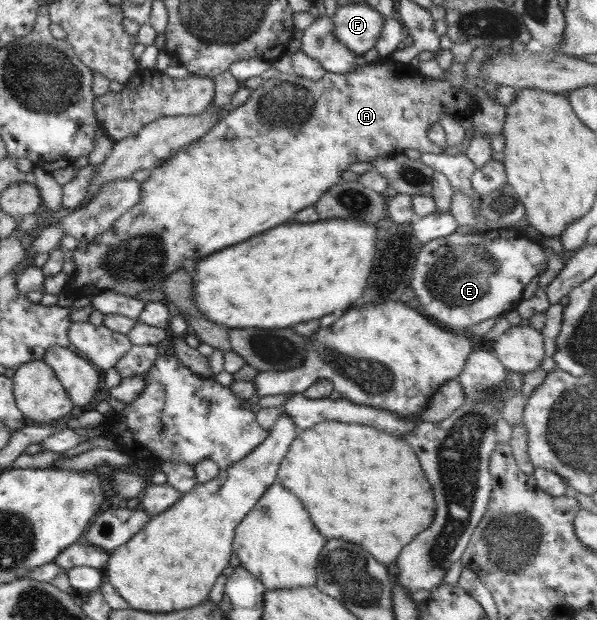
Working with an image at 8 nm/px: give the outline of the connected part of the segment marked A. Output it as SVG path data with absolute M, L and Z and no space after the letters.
M391 57L382 58L380 61L370 62L365 65L355 66L353 70L345 73L335 73L326 71L321 79L311 80L301 75L297 75L291 71L286 73L278 72L273 77L263 80L263 84L254 90L250 90L249 98L239 105L237 108L231 108L209 132L205 133L198 140L191 142L188 146L181 148L174 156L171 156L165 163L156 165L151 170L151 175L141 183L141 201L131 207L129 211L125 211L109 231L105 231L103 235L99 235L93 243L85 243L79 241L77 249L73 249L72 257L75 264L75 271L70 276L64 291L69 292L71 296L94 296L101 290L113 290L115 293L138 297L138 294L146 289L159 289L167 274L171 274L183 266L183 257L189 255L189 259L199 259L205 257L209 253L215 253L223 247L235 245L243 239L249 239L251 235L263 233L263 229L271 229L279 223L285 223L287 219L293 219L293 215L301 209L313 206L329 187L337 185L343 179L341 174L347 171L351 163L361 163L361 161L369 162L375 157L383 157L383 155L403 154L406 149L415 149L420 153L442 153L444 152L438 145L435 145L427 135L431 124L437 123L441 117L453 116L473 117L476 113L477 96L473 90L456 86L453 82L445 77L434 79L426 77L418 70L412 69L410 64L395 62Z

